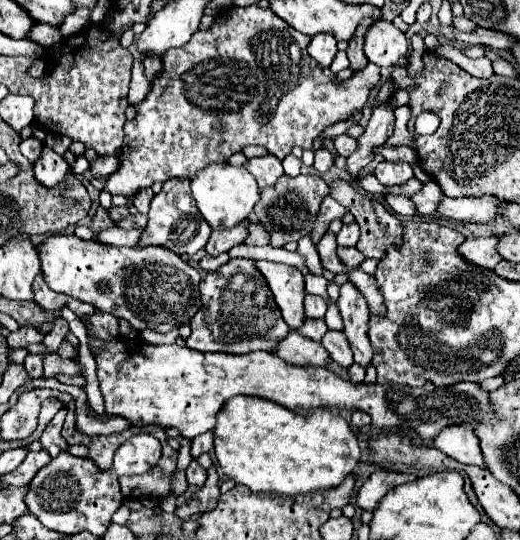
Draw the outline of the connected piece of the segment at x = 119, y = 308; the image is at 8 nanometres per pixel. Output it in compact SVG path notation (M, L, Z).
M52 235L44 239L40 245L36 245L36 251L40 255L44 281L52 291L90 303L96 309L106 311L118 319L126 319L136 331L152 329L156 333L168 333L188 323L200 311L200 273L166 247L112 247L102 245L94 239L82 241L76 235Z

